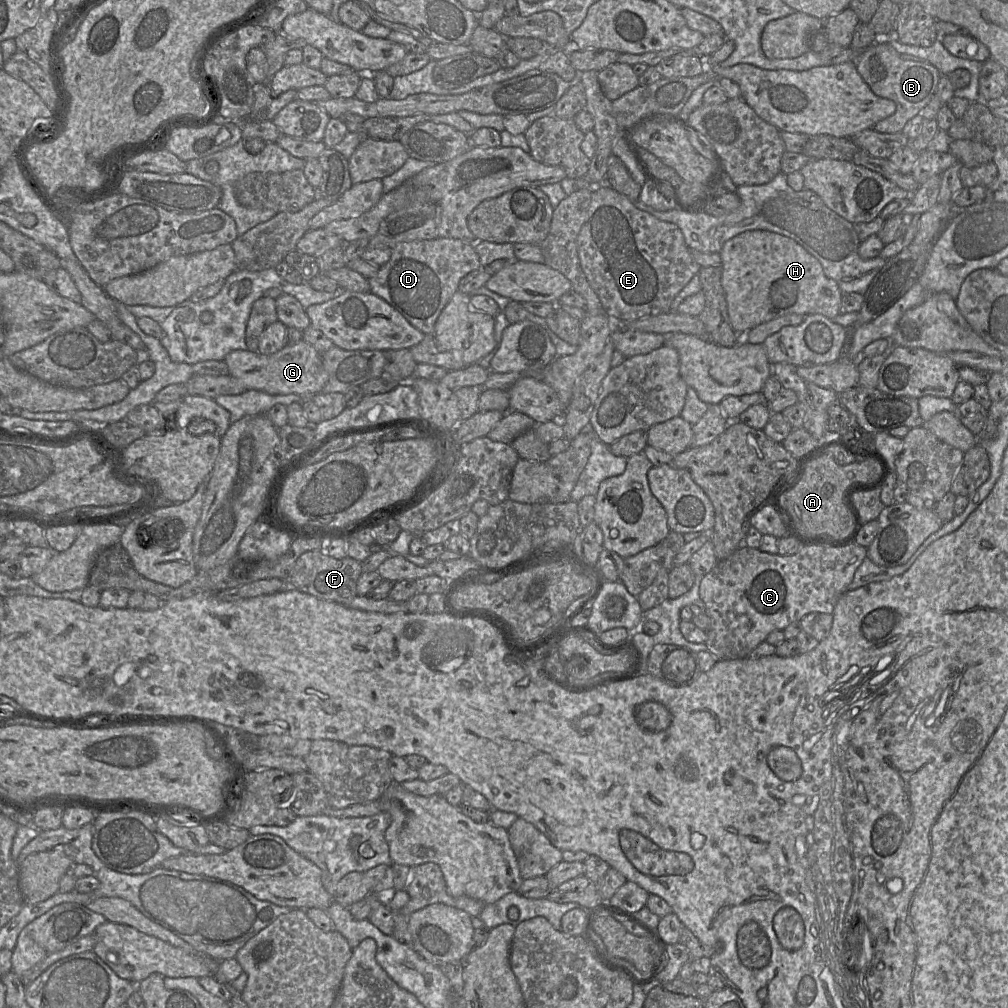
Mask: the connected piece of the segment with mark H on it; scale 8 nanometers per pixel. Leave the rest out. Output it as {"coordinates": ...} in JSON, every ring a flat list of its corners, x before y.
{"coordinates":[[767,230,746,231,726,241,719,253,729,322,741,337,757,325,787,314,821,314,830,320,839,314,842,292,838,283,827,277,820,262,792,238]]}

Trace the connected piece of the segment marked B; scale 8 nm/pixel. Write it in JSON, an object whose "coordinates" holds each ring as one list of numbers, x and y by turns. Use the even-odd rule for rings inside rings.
{"coordinates":[[877,40,871,46,858,53,856,68,871,91,882,98,891,99,896,110,891,116,877,122,873,130,879,133,901,132,905,124,933,98,941,73,929,62,903,60,888,42]]}

